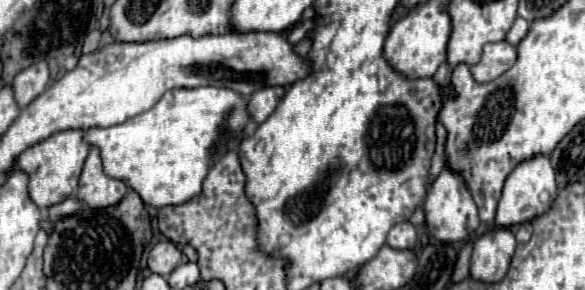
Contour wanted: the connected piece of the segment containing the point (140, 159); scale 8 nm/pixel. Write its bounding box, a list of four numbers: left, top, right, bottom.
[86,87,250,207]

